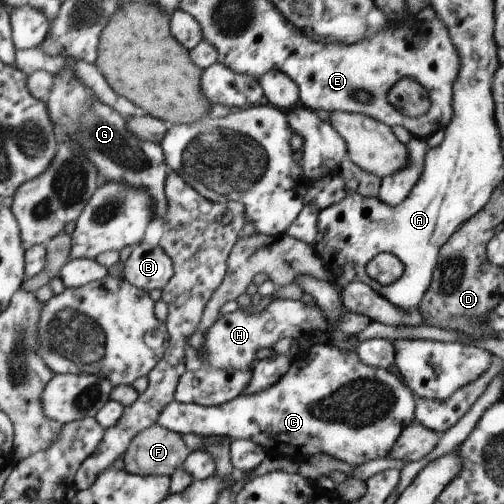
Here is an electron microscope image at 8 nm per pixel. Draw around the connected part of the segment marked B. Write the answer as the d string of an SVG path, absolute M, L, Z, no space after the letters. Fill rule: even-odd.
M141 242L133 246L124 261L121 276L129 284L149 292L162 290L172 275L172 259L158 246Z

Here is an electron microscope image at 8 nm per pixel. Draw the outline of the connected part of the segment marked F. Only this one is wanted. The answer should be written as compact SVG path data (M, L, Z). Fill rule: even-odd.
M157 424L138 432L129 440L128 450L123 454L123 470L134 475L163 475L170 477L173 472L182 466L183 461L190 453L185 446L181 435Z

